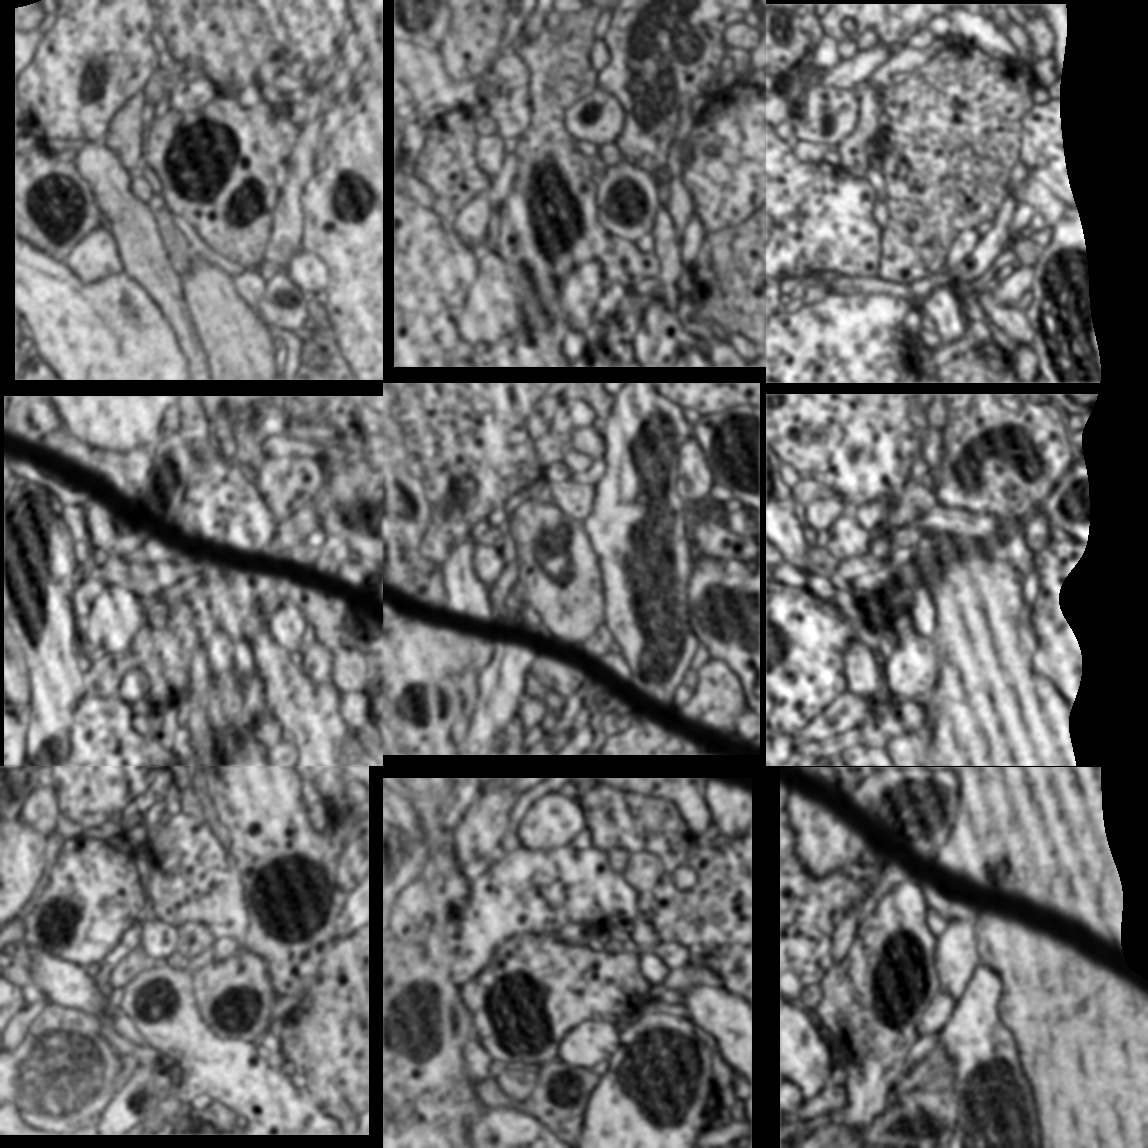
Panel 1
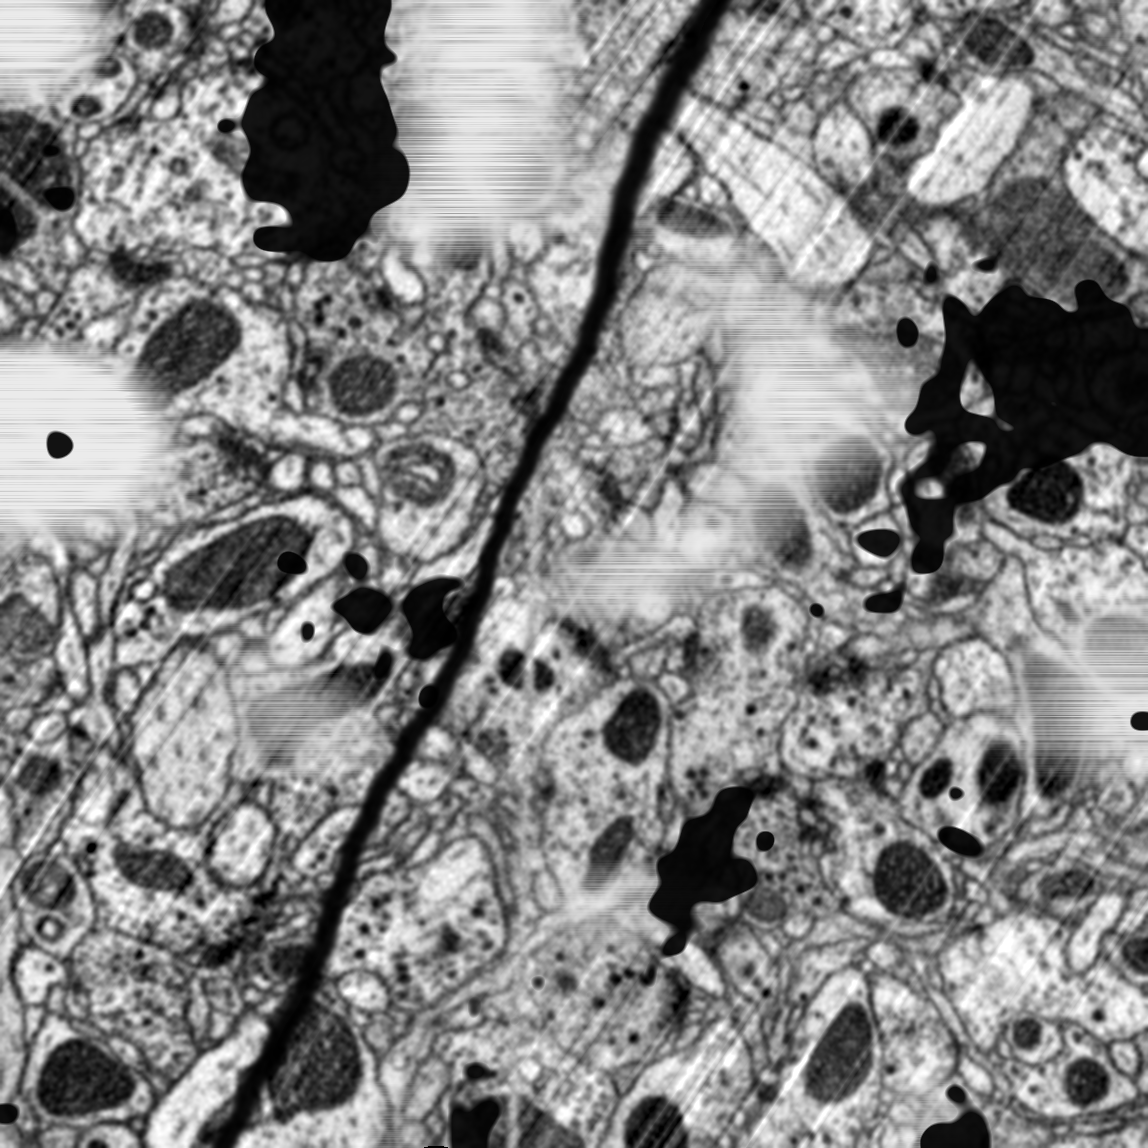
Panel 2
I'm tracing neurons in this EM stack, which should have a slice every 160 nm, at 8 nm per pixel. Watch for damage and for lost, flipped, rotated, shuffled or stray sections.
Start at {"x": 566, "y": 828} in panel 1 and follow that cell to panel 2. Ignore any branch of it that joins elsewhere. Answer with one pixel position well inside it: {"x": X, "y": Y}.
{"x": 421, "y": 781}

